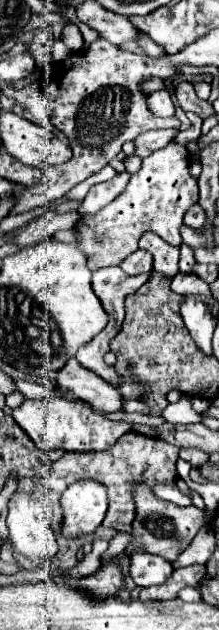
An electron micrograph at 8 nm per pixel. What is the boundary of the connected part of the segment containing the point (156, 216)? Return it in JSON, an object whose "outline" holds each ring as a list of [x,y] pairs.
{"outline":[[[169,142],[165,148],[143,158],[139,172],[131,174],[131,180],[127,188],[121,192],[121,196],[117,196],[103,210],[99,210],[97,214],[81,214],[79,210],[75,210],[79,220],[73,224],[71,232],[77,238],[77,248],[87,256],[89,268],[95,272],[107,266],[119,266],[131,252],[135,252],[137,240],[143,232],[153,232],[161,236],[165,242],[169,242],[171,246],[181,246],[179,228],[183,224],[183,214],[195,202],[197,202],[197,178],[193,178],[189,172],[189,150],[185,146]]]}

